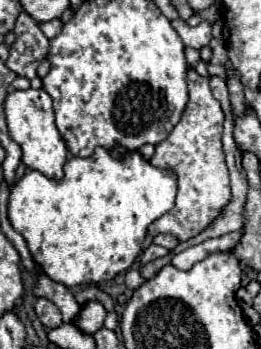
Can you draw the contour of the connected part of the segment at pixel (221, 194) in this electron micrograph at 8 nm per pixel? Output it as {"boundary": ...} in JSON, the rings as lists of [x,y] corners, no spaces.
{"boundary":[[[189,68],[187,84],[189,84],[187,108],[179,124],[169,134],[169,138],[157,144],[157,150],[149,160],[153,166],[171,170],[177,176],[177,202],[173,210],[163,214],[149,226],[149,234],[157,236],[165,232],[175,236],[179,242],[185,242],[197,236],[199,232],[203,232],[207,226],[211,226],[213,220],[231,202],[229,172],[227,172],[225,154],[221,148],[221,132],[223,132],[225,114],[219,102],[215,100],[215,96],[211,94],[207,78],[199,76],[193,68]]]}

